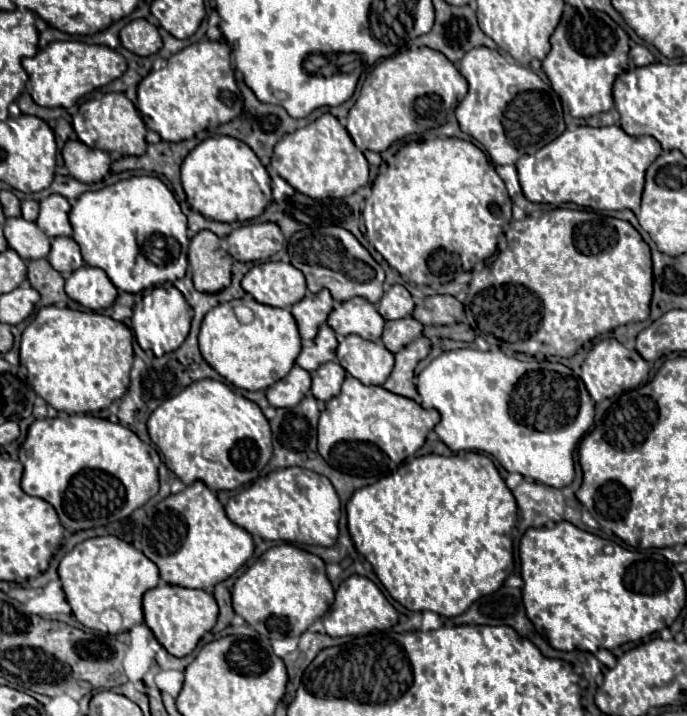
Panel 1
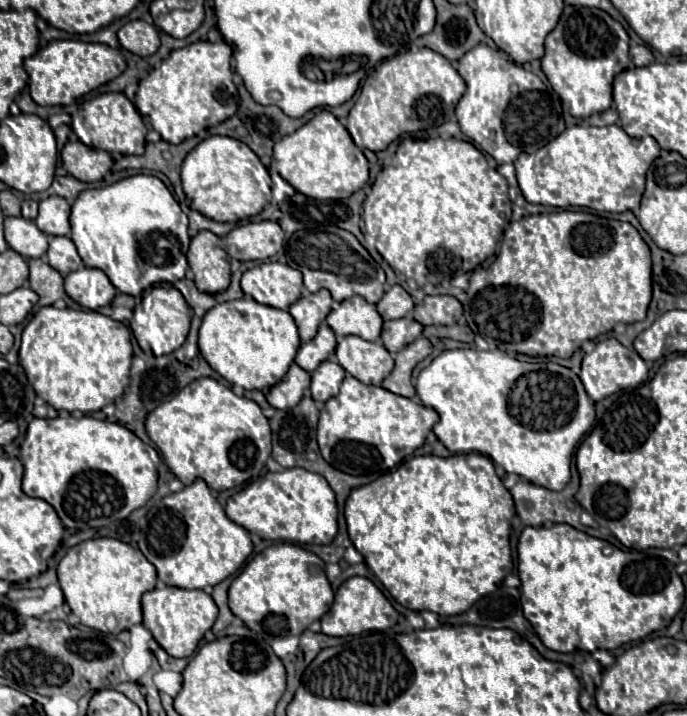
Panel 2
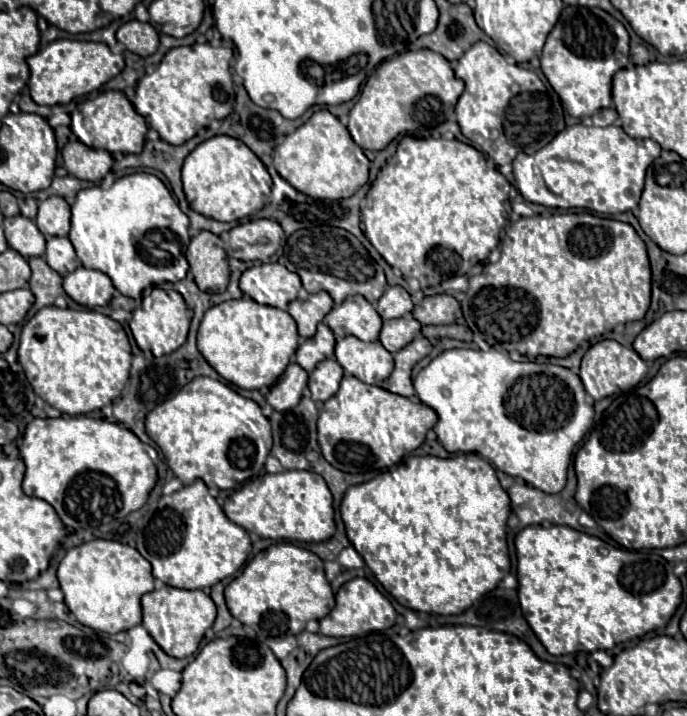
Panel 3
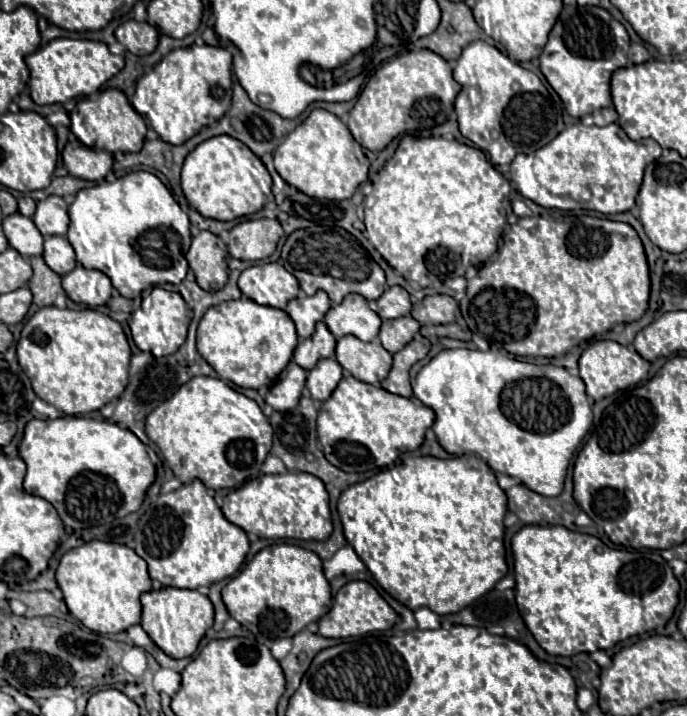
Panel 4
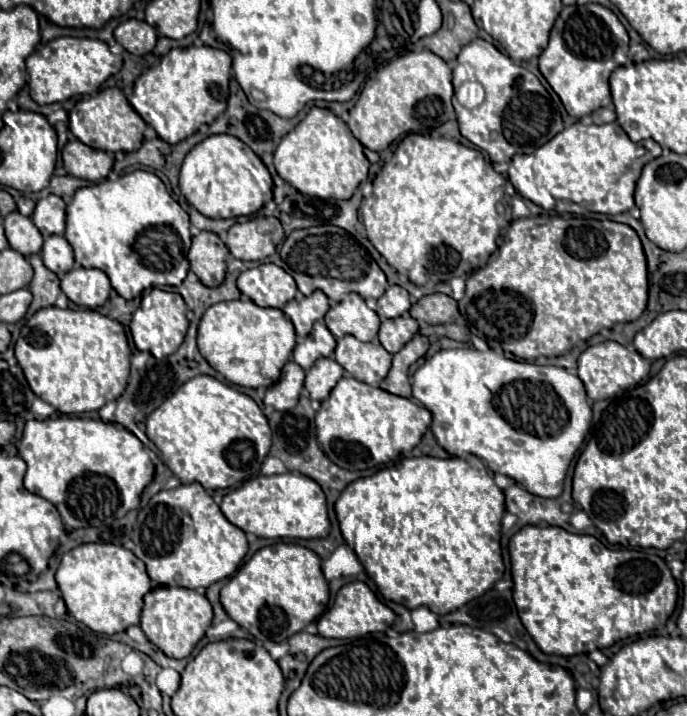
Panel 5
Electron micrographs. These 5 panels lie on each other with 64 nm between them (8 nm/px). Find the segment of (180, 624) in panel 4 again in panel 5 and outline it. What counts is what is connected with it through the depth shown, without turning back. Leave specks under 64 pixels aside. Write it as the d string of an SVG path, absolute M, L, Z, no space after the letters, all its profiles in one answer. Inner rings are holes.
M158 586L144 596L144 608L140 618L140 628L146 638L156 644L170 658L186 658L204 636L206 628L212 622L212 606L196 590L180 588L180 586Z

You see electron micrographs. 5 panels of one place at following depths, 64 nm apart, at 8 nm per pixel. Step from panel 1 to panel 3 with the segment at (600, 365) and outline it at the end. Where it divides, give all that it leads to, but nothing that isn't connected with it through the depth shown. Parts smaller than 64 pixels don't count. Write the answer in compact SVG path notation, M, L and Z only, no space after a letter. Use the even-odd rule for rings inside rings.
M600 340L594 346L590 346L582 358L582 366L580 366L580 380L584 382L586 392L594 398L594 400L602 400L618 390L630 390L634 386L638 386L648 374L648 366L646 362L638 356L638 352L634 348L626 348L622 344L618 344L616 340Z

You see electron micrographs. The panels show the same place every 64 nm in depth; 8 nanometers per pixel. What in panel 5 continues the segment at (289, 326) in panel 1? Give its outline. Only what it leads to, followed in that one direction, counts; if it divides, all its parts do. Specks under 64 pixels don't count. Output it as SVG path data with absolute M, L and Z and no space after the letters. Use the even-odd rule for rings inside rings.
M238 298L230 302L218 302L210 306L198 326L198 350L208 360L212 368L216 368L228 382L244 386L244 388L258 388L258 386L272 386L280 378L282 366L288 362L292 348L296 344L296 332L286 314L278 308L260 308L248 298Z

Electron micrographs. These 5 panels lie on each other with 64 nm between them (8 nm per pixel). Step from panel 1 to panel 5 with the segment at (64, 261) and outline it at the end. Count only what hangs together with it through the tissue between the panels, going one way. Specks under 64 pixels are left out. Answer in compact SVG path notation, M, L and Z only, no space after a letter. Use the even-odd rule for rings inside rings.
M48 236L42 246L42 262L50 268L56 276L64 276L74 266L74 252L72 246L64 236Z

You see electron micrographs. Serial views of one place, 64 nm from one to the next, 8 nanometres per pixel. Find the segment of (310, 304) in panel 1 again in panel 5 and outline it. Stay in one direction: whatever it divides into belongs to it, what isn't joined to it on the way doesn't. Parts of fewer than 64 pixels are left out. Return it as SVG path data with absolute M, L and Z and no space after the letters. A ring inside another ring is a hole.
M316 290L312 296L298 294L294 300L290 300L284 308L284 314L292 320L298 336L308 336L312 332L312 324L316 320L322 320L328 312L330 304L324 292Z

